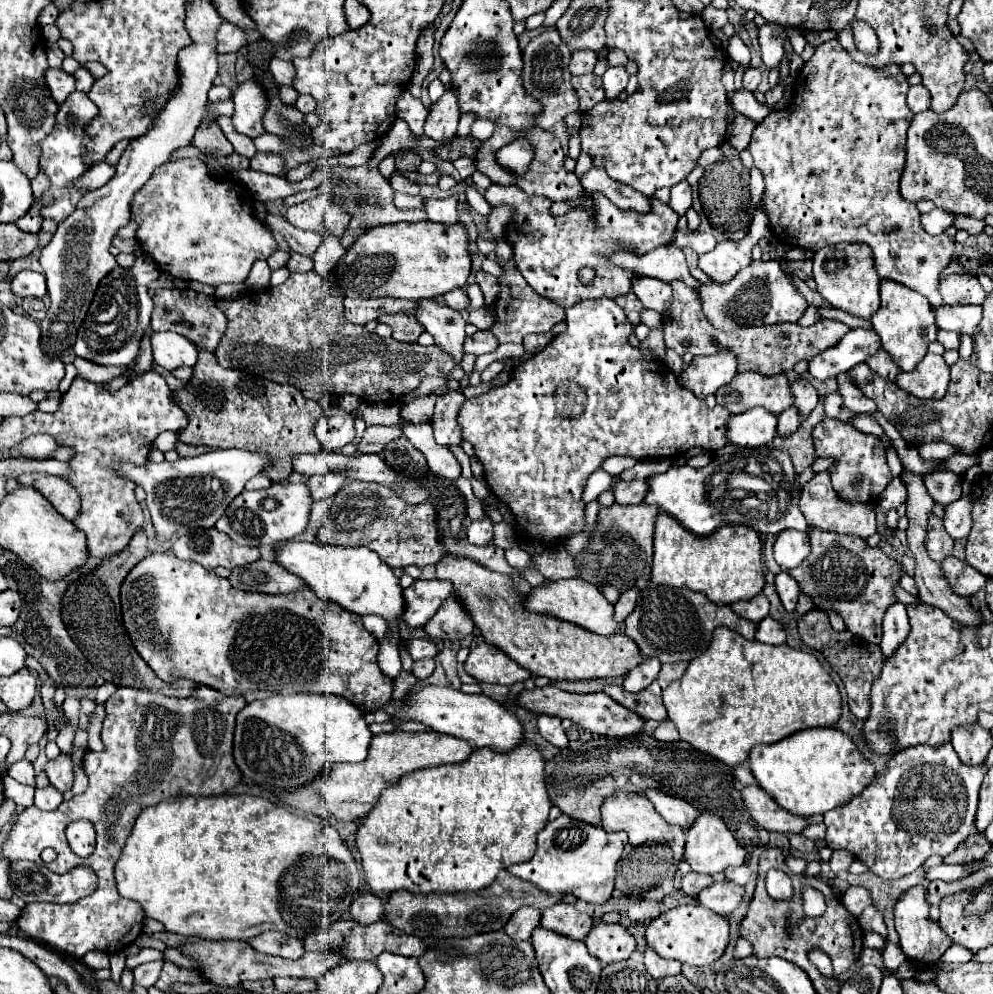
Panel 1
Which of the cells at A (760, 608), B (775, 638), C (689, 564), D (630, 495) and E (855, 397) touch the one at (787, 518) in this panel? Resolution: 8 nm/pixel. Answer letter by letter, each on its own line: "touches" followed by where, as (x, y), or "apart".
A: apart
B: apart
C: touches (713, 530)
D: touches (646, 491)
E: apart

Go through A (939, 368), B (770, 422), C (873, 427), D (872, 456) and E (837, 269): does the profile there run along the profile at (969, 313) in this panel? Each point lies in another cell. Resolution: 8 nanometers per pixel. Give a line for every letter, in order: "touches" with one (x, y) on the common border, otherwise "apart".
A: apart
B: apart
C: apart
D: apart
E: apart

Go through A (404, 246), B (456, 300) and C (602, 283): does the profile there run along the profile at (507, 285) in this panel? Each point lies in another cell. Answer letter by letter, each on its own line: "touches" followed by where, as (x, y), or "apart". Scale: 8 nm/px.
A: apart
B: apart
C: touches (534, 289)

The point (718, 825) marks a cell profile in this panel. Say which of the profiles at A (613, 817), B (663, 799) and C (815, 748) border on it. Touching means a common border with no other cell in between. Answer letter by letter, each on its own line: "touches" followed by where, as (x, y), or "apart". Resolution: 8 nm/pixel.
A: touches (684, 844)
B: touches (692, 821)
C: apart

